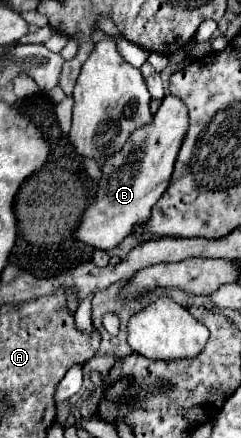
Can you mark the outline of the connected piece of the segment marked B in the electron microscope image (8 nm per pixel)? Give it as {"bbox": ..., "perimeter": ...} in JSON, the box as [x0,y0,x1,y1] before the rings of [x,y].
{"bbox":[74,96,186,250],"perimeter":[[[166,96],[152,122],[140,126],[138,132],[134,130],[122,150],[98,164],[102,170],[102,180],[98,182],[96,200],[84,210],[74,232],[76,240],[98,250],[112,250],[138,226],[150,220],[154,204],[162,198],[170,184],[176,154],[186,134],[186,124],[186,106],[176,96]]]}

